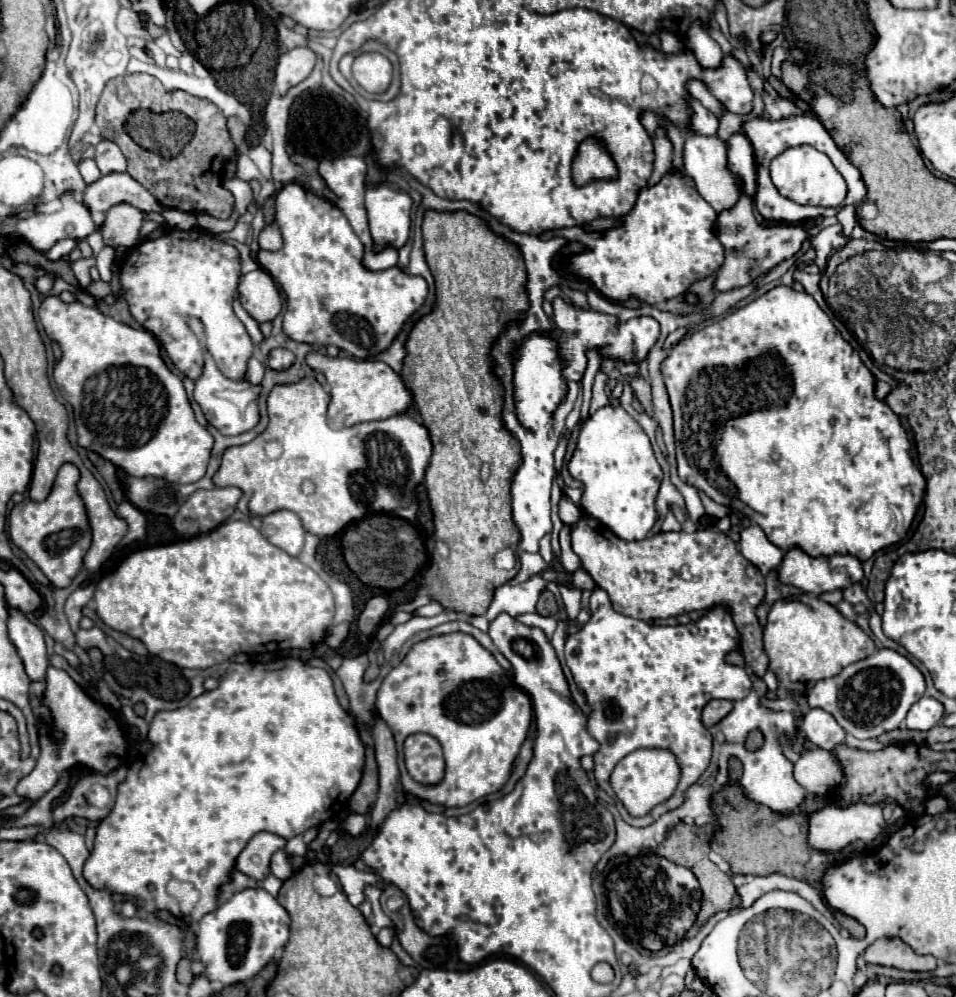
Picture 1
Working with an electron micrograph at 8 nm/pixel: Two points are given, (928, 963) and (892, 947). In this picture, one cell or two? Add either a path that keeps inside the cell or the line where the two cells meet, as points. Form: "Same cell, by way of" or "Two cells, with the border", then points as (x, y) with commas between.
Same cell, by way of (909, 960)

